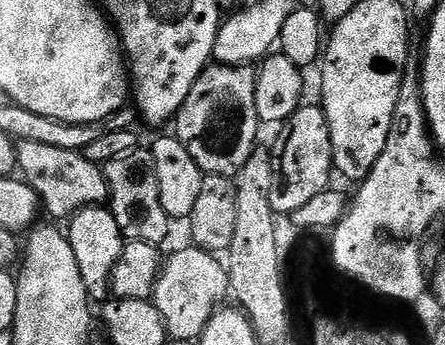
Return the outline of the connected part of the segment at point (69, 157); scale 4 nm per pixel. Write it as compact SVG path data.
M36 141L17 144L17 174L38 194L43 212L54 219L69 220L80 209L100 207L110 202L106 172L99 164L88 161L81 151L56 149L56 145L40 145Z

